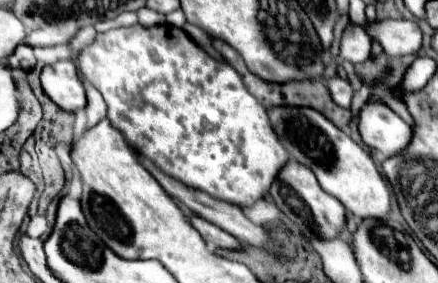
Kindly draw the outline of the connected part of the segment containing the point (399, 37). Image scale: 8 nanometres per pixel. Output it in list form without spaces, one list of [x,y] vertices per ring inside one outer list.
[[[386,19],[368,25],[368,35],[378,39],[384,53],[390,57],[396,55],[414,55],[422,47],[422,31],[416,22],[404,19]]]

